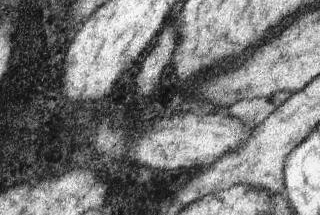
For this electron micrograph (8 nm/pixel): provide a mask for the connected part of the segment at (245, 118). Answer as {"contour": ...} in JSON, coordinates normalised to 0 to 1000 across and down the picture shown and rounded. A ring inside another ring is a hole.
{"contour":[[[866,423],[838,451],[791,451],[734,470],[709,507],[709,535],[750,558],[763,581],[803,586],[822,567],[888,465],[903,456],[903,423]]]}

